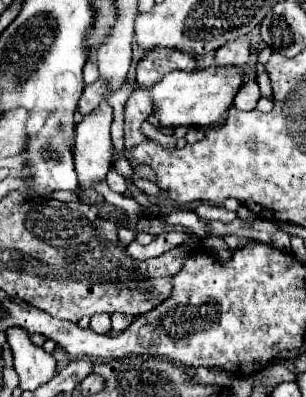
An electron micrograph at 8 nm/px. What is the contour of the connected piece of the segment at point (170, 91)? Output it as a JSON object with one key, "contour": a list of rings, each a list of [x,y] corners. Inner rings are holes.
{"contour":[[[209,67],[205,71],[171,71],[161,81],[157,81],[151,91],[153,113],[161,127],[207,127],[217,123],[227,109],[233,105],[233,97],[241,87],[243,71],[237,67]]]}

